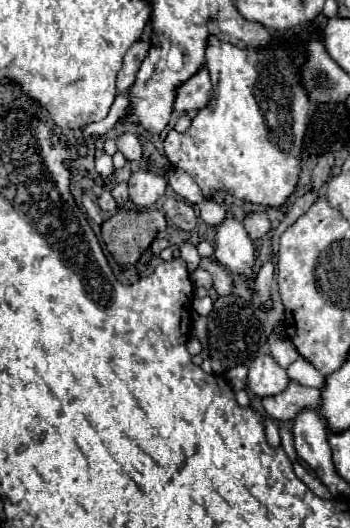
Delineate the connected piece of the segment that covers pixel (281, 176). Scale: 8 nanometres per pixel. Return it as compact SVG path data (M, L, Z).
M299 27L297 31L293 31L293 37L289 39L283 39L279 45L269 45L269 47L257 47L257 49L239 49L231 43L225 43L225 41L219 41L215 35L209 35L207 39L207 49L205 49L205 67L209 69L209 75L211 75L211 101L197 111L197 115L193 117L191 121L191 127L185 131L185 133L177 133L175 129L167 133L165 141L163 141L163 149L165 149L165 157L167 161L189 173L195 183L201 187L201 193L205 197L211 197L215 191L229 191L233 197L237 199L243 199L243 201L249 201L249 203L257 203L257 205L273 205L273 207L281 207L287 197L293 193L295 185L297 185L297 177L299 177L299 171L301 171L301 143L303 143L303 135L305 135L305 129L307 129L307 113L309 113L309 107L311 107L311 101L309 101L309 95L307 95L307 89L303 87L301 83L301 69L305 65L305 51L303 51L303 45L305 45L305 39L299 37L299 33L303 33L305 27Z

